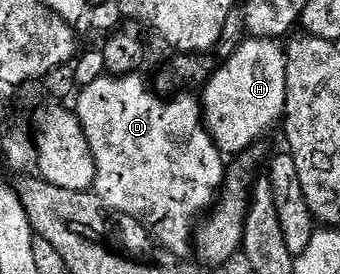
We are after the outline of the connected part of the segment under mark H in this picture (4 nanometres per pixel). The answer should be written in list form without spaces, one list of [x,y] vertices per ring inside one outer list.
[[[247,37],[238,51],[211,73],[200,101],[206,131],[223,155],[238,156],[261,143],[262,137],[277,122],[279,125],[286,113],[285,49],[273,38]]]

